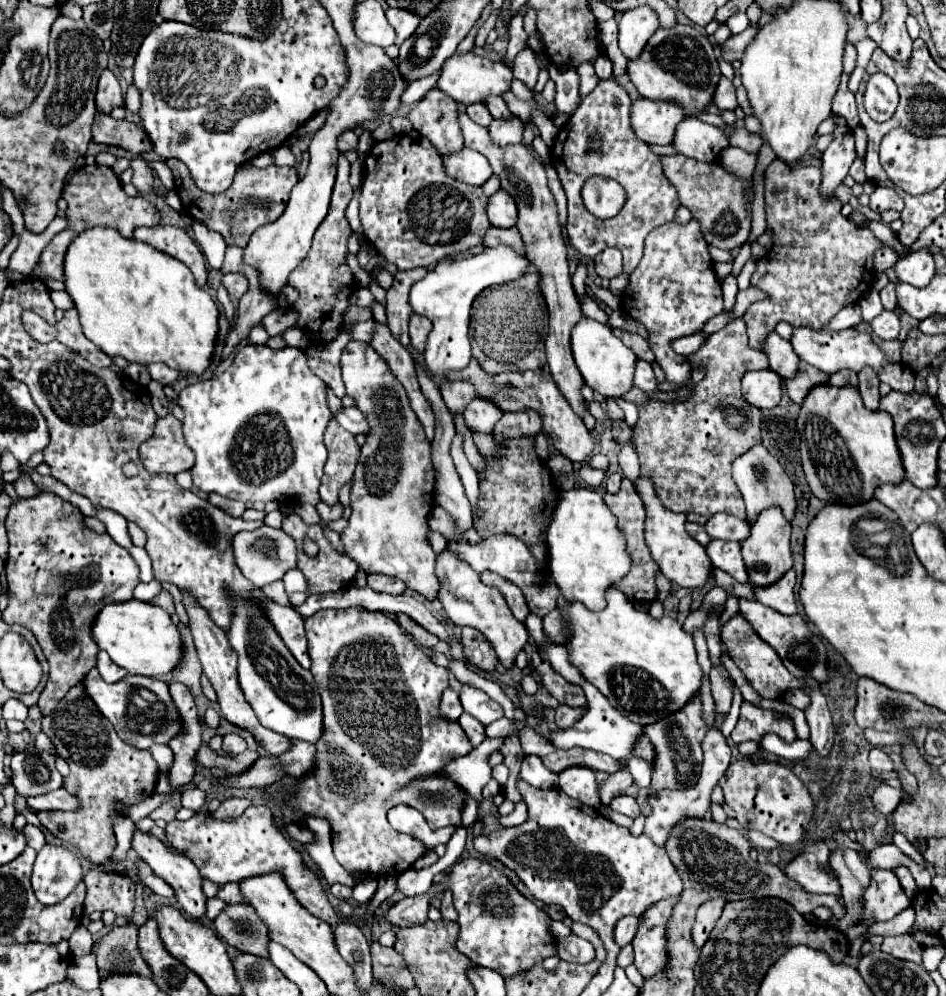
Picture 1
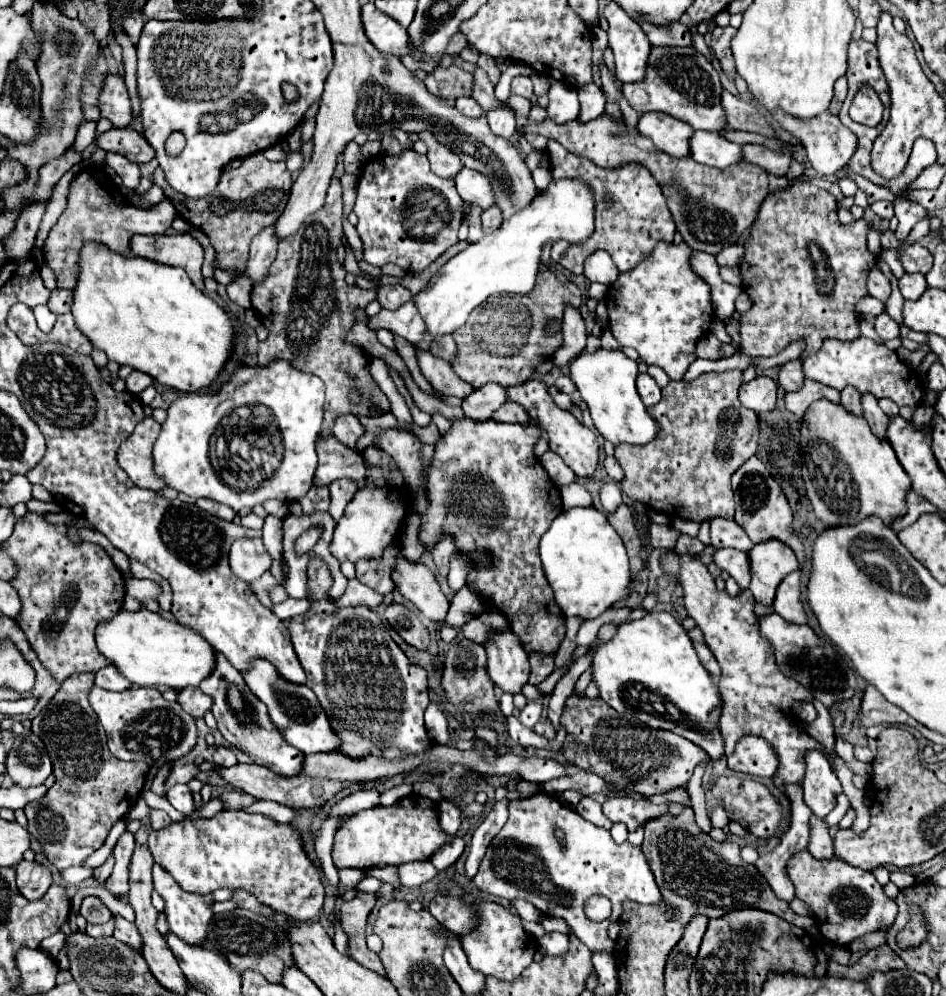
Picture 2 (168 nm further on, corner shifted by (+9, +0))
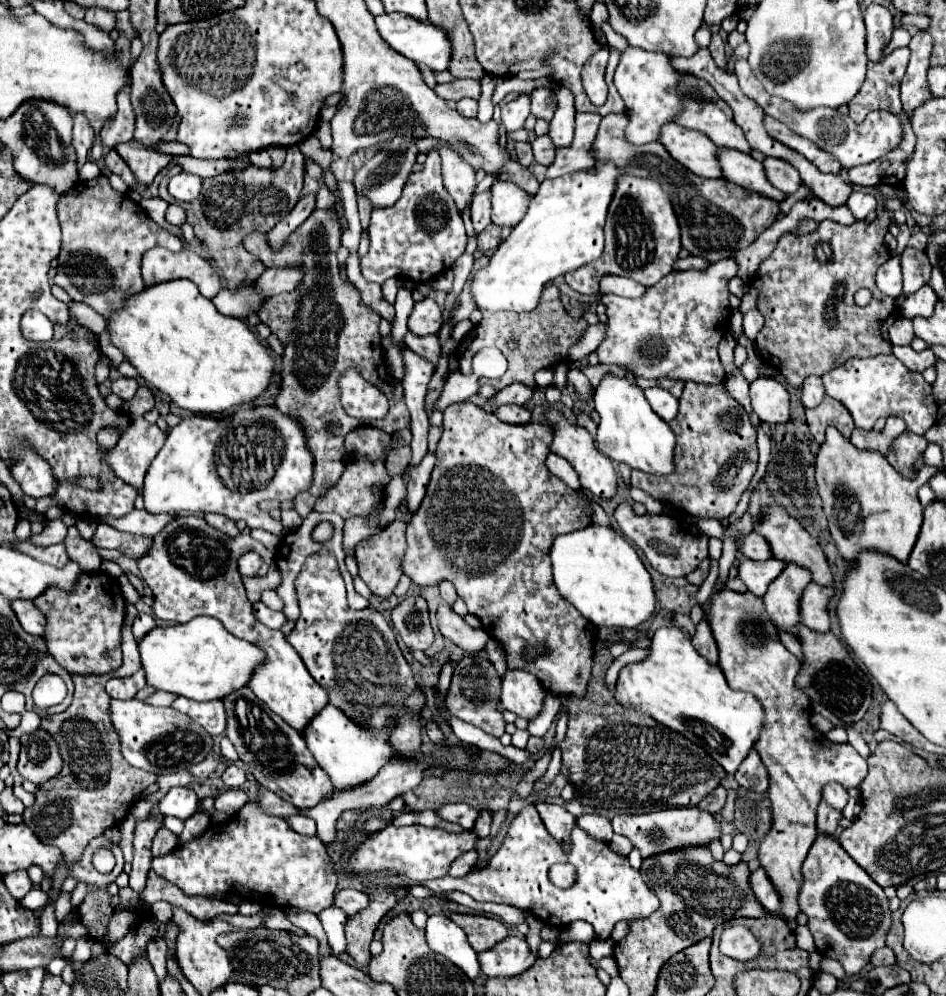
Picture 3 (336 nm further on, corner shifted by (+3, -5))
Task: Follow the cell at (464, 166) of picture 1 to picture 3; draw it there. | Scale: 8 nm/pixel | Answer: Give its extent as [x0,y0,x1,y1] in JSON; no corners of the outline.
[493,180,529,228]

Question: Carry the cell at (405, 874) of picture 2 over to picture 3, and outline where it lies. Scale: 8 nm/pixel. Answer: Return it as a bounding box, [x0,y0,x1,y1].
[425,804,659,940]

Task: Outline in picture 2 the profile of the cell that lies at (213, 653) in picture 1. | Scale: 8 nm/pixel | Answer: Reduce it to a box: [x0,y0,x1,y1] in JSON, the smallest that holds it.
[199,651,303,777]

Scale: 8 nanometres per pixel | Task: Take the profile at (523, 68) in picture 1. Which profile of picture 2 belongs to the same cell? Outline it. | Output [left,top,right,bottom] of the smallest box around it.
[511,75,533,99]

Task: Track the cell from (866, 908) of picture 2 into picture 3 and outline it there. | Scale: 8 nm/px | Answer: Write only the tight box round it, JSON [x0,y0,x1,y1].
[799,834,891,976]

